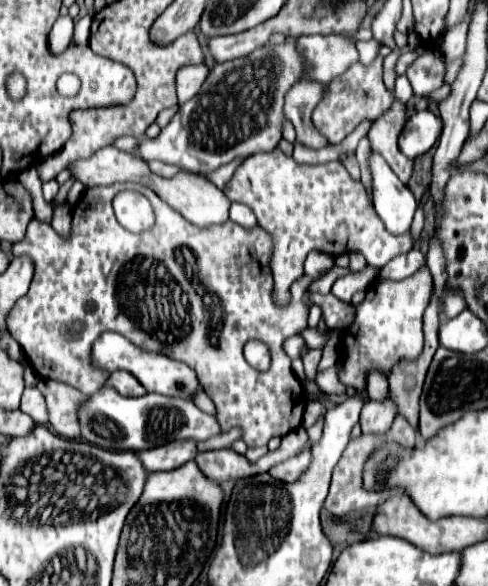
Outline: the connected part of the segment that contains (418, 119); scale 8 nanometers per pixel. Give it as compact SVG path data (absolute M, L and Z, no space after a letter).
M424 109L414 113L408 119L408 125L404 127L402 135L400 135L400 151L406 157L418 157L422 153L426 153L430 147L434 147L440 139L444 131L444 123L442 117L434 115L432 111Z

